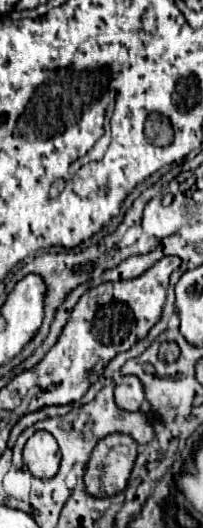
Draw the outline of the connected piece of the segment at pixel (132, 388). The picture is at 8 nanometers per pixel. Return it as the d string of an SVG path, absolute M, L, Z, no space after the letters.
M124 376L122 382L114 388L114 398L116 404L124 410L140 410L144 404L144 386L138 376Z

